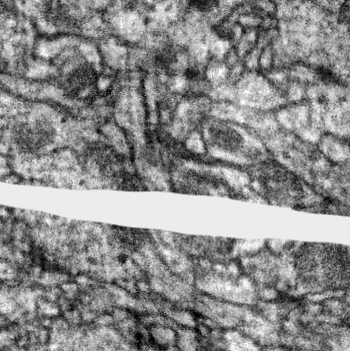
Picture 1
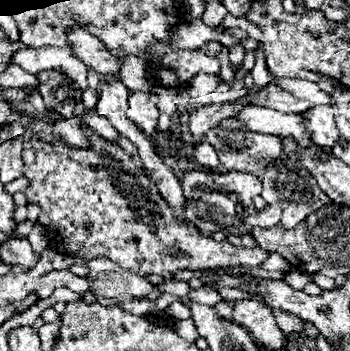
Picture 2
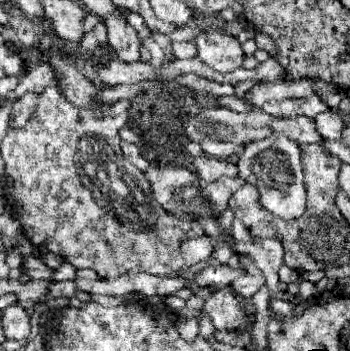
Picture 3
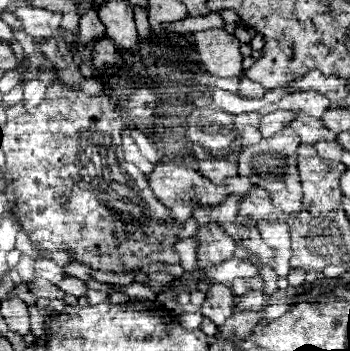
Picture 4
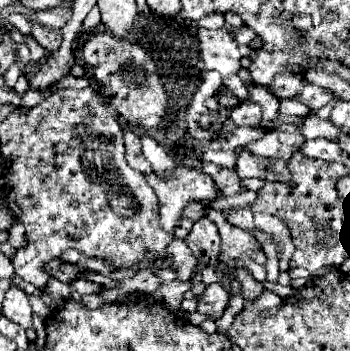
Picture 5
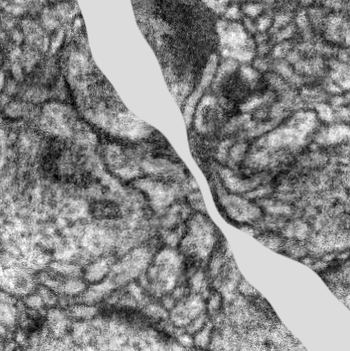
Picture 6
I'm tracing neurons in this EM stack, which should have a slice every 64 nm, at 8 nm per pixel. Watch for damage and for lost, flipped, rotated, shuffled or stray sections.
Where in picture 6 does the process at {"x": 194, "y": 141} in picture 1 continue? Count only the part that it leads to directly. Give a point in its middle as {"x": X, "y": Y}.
{"x": 236, "y": 185}

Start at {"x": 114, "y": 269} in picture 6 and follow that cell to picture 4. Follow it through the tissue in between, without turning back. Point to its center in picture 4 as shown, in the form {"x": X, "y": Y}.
{"x": 71, "y": 286}

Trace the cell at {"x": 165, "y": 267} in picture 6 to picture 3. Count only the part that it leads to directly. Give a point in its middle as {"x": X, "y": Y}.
{"x": 194, "y": 250}

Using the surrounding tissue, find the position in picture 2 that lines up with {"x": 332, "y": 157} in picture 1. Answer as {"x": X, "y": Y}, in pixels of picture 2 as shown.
{"x": 345, "y": 159}

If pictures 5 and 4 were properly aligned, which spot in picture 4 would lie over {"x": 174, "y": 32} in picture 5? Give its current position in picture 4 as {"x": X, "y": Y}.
{"x": 174, "y": 32}

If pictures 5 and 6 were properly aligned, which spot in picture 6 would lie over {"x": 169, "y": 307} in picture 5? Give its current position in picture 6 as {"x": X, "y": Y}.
{"x": 149, "y": 320}

